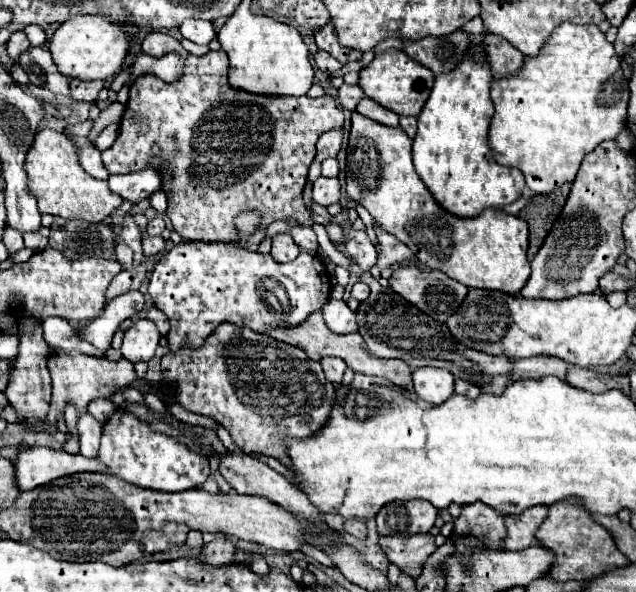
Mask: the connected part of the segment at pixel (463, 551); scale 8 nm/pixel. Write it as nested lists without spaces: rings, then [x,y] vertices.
[[[474,502],[474,504],[462,506],[462,514],[452,524],[454,524],[454,528],[452,528],[450,538],[454,542],[460,542],[460,544],[454,544],[454,556],[466,558],[466,560],[474,554],[476,548],[480,548],[480,550],[502,550],[502,540],[508,534],[504,516],[484,502]]]

